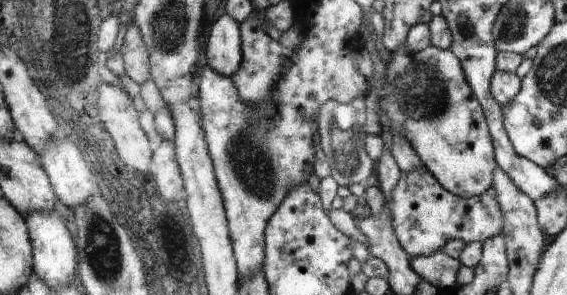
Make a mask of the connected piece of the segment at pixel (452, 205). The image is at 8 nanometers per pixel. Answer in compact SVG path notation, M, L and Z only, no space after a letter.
M425 168L401 172L387 206L391 210L393 232L409 257L435 254L449 240L482 243L501 235L504 228L504 213L493 187L483 195L460 197L445 189Z

